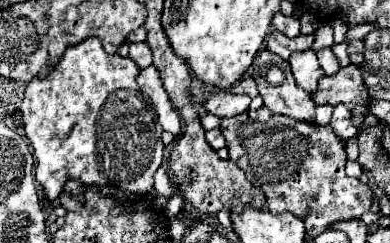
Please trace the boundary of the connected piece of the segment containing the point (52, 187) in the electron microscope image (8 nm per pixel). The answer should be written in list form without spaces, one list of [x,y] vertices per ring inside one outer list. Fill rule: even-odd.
[[[97,36],[85,38],[77,46],[67,46],[61,60],[51,68],[45,78],[33,78],[21,102],[25,134],[33,146],[35,174],[41,186],[47,190],[47,198],[55,200],[65,180],[75,178],[83,184],[123,188],[133,194],[143,194],[153,188],[153,176],[163,162],[165,146],[161,142],[161,124],[153,110],[151,98],[141,92],[137,84],[139,66],[131,58],[119,54],[107,54]]]

